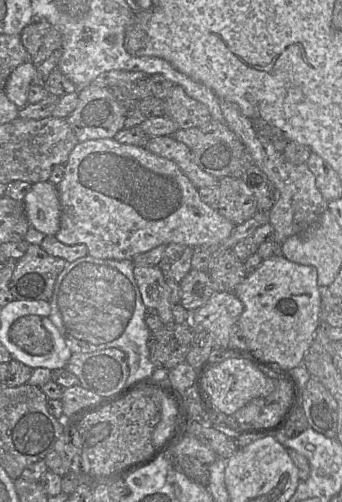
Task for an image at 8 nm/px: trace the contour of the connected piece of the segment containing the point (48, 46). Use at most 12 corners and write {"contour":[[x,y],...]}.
{"contour":[[46,20],[21,32],[29,60],[38,66],[62,48],[62,35]]}

